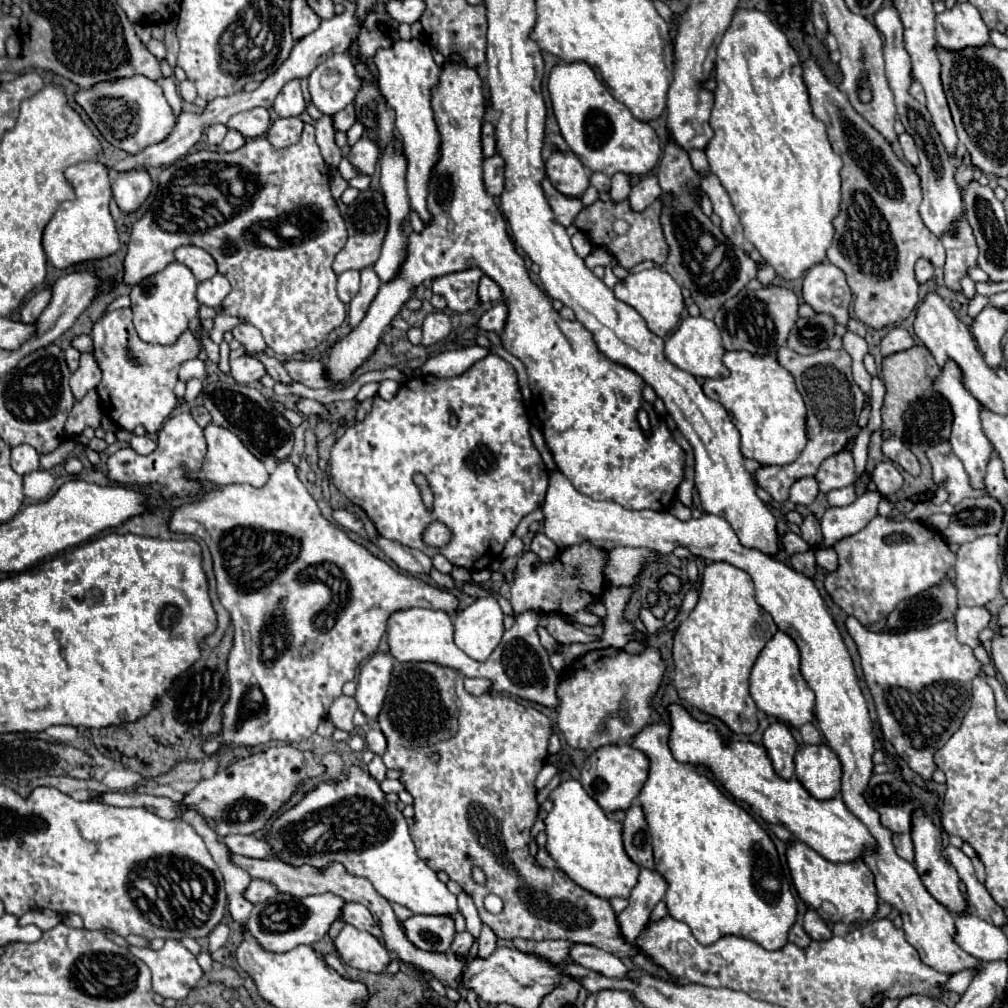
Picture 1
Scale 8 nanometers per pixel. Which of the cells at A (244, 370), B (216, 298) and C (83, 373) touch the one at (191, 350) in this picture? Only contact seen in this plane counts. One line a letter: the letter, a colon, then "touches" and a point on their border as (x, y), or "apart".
A: apart
B: apart
C: touches (99, 369)

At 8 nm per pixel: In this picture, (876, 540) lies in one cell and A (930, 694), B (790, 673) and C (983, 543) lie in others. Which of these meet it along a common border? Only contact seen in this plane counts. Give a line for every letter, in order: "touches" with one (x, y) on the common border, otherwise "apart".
A: touches (858, 621)
B: apart
C: touches (954, 562)

